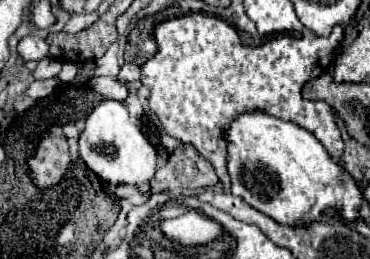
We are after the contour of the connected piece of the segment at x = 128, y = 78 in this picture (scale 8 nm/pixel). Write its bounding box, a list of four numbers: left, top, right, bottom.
[118,62,140,84]

